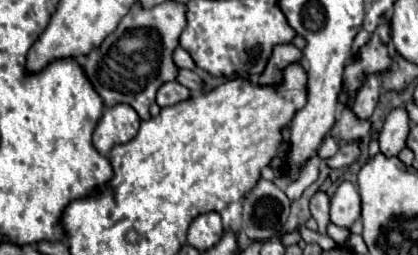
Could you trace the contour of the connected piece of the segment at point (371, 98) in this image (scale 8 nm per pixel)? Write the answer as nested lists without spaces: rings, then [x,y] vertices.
[[[369,75],[365,79],[363,87],[359,89],[357,99],[353,101],[353,113],[359,119],[369,119],[373,115],[375,105],[377,105],[379,93],[381,93],[381,87],[379,87],[379,81],[377,81],[377,75]]]

